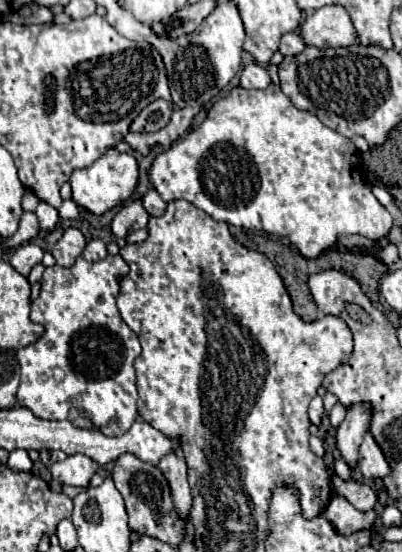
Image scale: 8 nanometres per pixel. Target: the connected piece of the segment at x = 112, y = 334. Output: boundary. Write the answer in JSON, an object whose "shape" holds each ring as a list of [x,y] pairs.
{"shape":[[[108,255],[104,261],[90,263],[82,257],[70,269],[52,265],[44,269],[42,289],[32,303],[30,319],[42,323],[46,333],[32,345],[18,349],[20,363],[20,387],[18,405],[28,407],[40,419],[68,419],[76,427],[94,427],[104,435],[124,435],[136,421],[136,371],[134,359],[140,355],[140,341],[136,333],[122,321],[116,307],[120,293],[120,279],[126,275],[128,265],[120,255]]]}

